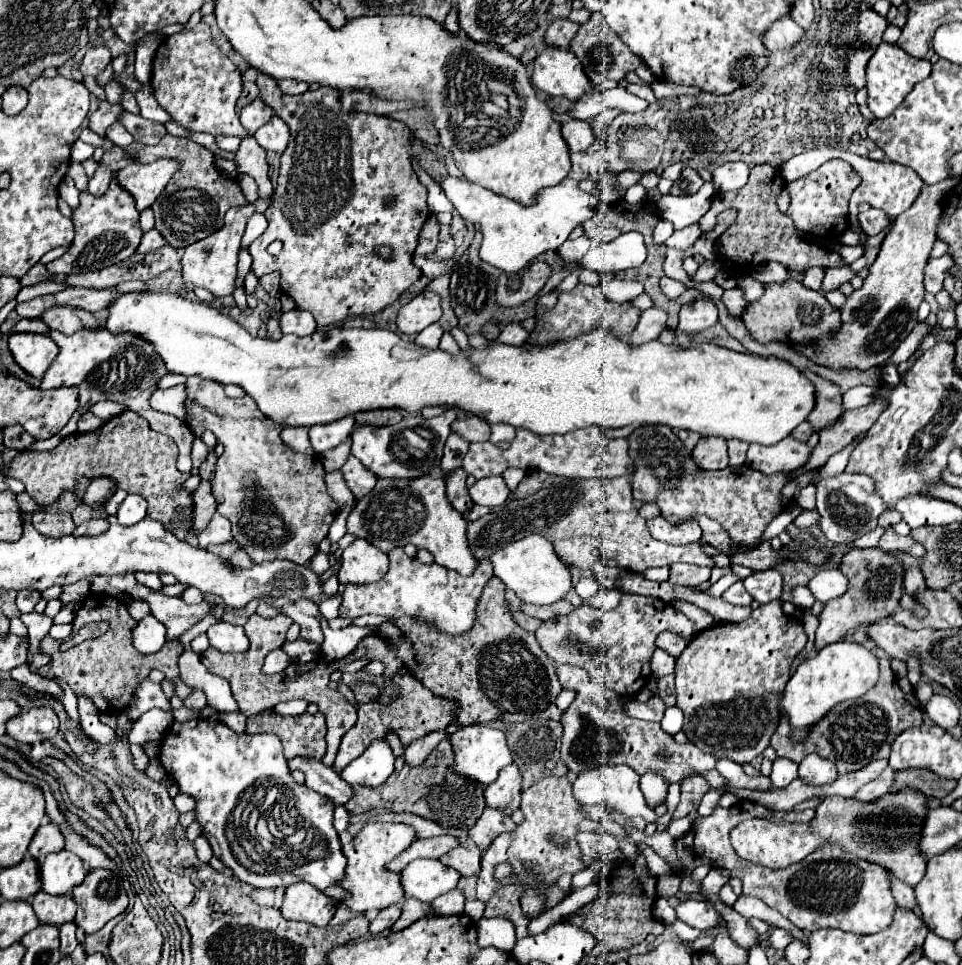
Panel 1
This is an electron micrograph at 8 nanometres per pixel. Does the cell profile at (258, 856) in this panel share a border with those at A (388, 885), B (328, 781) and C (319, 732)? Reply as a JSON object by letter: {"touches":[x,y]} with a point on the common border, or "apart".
{"A":{"touches":[345,864]},"B":{"touches":[320,793]},"C":{"touches":[274,734]}}

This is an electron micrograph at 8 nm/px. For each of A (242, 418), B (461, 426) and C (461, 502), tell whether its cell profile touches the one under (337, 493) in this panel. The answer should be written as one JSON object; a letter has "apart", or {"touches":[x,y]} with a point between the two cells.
{"A":{"touches":[329,494]},"B":"apart","C":"apart"}

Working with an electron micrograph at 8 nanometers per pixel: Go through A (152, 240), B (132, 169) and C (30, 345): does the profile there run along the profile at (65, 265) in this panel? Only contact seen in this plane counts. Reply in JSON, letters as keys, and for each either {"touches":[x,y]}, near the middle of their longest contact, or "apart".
{"A":{"touches":[139,242]},"B":{"touches":[127,193]},"C":"apart"}

